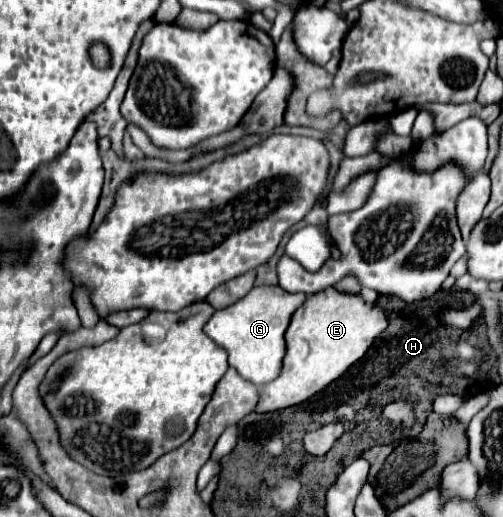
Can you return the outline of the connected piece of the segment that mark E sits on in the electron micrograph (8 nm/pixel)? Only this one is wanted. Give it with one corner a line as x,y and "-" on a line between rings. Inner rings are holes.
331,286
325,292
307,296
287,328
287,358
283,360
283,374
275,382
261,388
255,410
283,410
325,390
367,354
373,340
387,328
387,324
387,312
377,304
365,302
359,294
339,292

